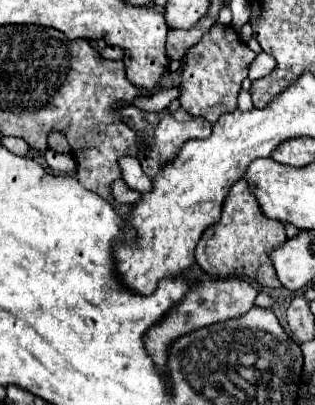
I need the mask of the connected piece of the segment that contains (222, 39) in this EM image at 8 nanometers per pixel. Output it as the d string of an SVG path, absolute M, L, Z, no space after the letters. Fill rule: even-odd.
M213 25L197 45L187 49L183 57L183 77L181 77L181 107L197 117L215 123L219 115L237 109L237 95L241 91L243 79L249 75L249 65L257 57L235 33L231 25Z

